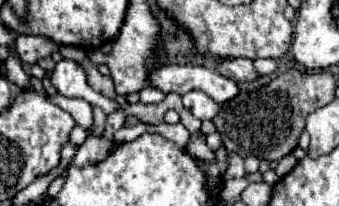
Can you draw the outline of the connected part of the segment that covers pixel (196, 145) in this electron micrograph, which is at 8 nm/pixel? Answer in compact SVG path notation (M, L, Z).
M195 132L195 134L191 136L191 140L189 140L189 144L187 144L187 150L189 150L193 156L197 156L197 158L205 158L205 160L215 158L213 150L211 150L211 148L207 146L207 142L205 142L205 134L203 134L203 132Z

